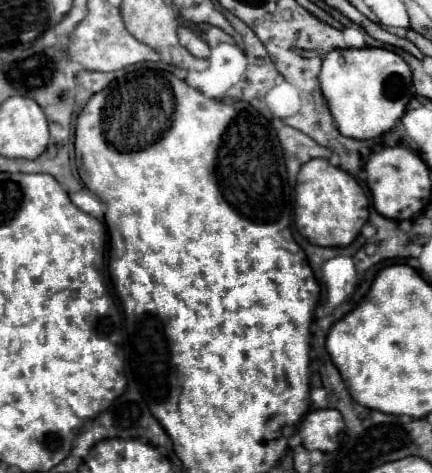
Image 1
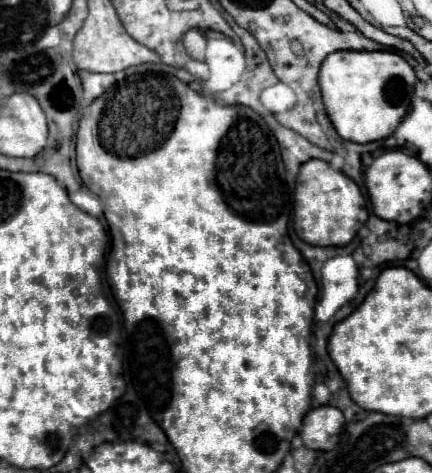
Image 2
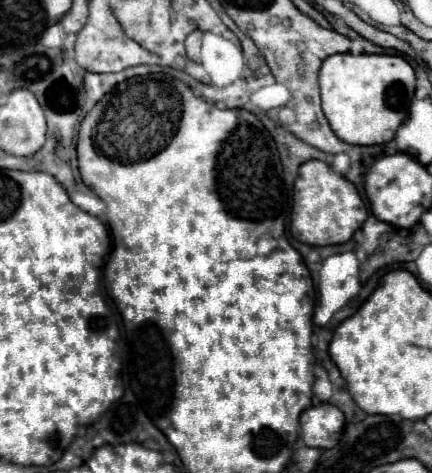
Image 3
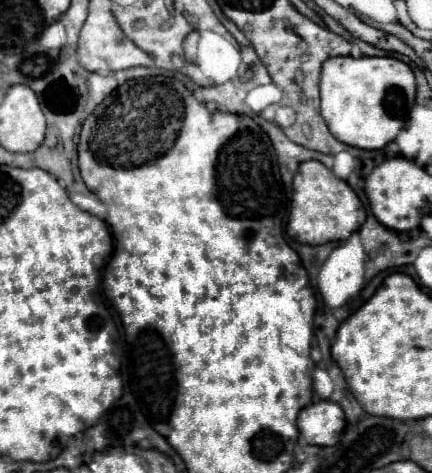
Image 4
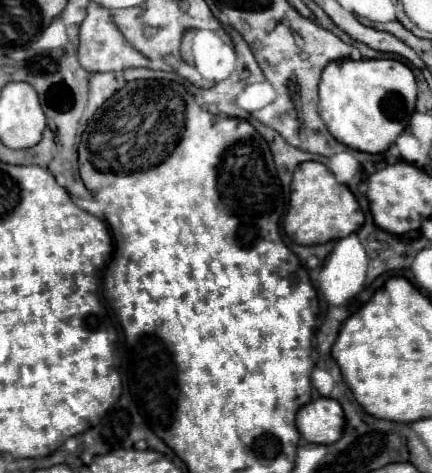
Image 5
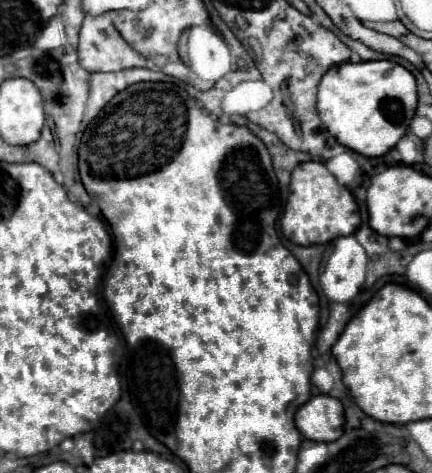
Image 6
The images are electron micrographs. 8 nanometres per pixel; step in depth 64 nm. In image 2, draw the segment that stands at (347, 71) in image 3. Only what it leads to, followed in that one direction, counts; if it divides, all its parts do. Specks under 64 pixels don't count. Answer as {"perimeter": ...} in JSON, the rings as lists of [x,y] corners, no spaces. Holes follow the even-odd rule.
{"perimeter":[[[332,52],[320,68],[320,90],[326,114],[340,138],[366,144],[394,134],[410,110],[416,76],[412,66],[396,52]]]}

